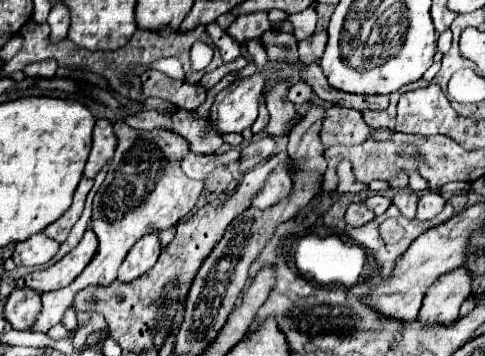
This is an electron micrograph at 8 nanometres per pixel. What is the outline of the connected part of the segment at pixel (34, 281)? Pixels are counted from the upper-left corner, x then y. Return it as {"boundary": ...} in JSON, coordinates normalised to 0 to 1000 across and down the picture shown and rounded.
{"boundary":[[[184,640],[167,680],[138,713],[130,719],[122,736],[113,736],[109,747],[93,753],[93,758],[72,758],[47,781],[35,787],[35,803],[64,803],[76,820],[101,820],[101,815],[118,815],[130,809],[138,798],[146,798],[175,753],[179,736],[188,736],[188,725],[196,719],[196,702],[204,697],[196,652]]]}

